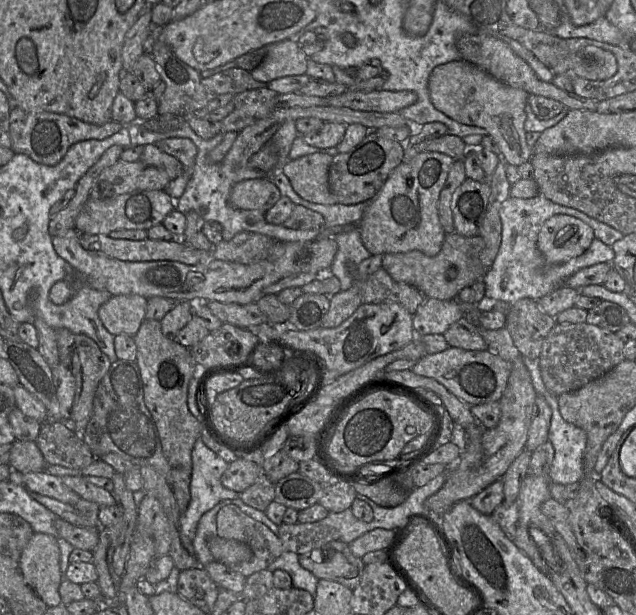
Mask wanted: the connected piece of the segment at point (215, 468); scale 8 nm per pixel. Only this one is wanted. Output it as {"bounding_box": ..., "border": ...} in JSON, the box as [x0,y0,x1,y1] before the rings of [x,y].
{"bounding_box":[178,438,278,541],"border":[[[200,438],[195,442],[194,448],[192,450],[192,475],[191,475],[191,483],[190,483],[190,494],[191,499],[186,508],[186,510],[180,514],[180,518],[178,521],[178,530],[179,532],[188,537],[193,541],[198,522],[202,515],[212,509],[216,504],[220,501],[232,499],[228,505],[236,505],[238,506],[245,514],[250,516],[256,521],[262,522],[265,524],[270,530],[277,534],[278,525],[272,522],[265,512],[255,509],[249,505],[246,505],[240,499],[240,493],[230,490],[223,486],[221,482],[221,477],[224,472],[227,470],[229,463],[227,463],[224,459],[222,459],[219,455],[209,449]]]}

